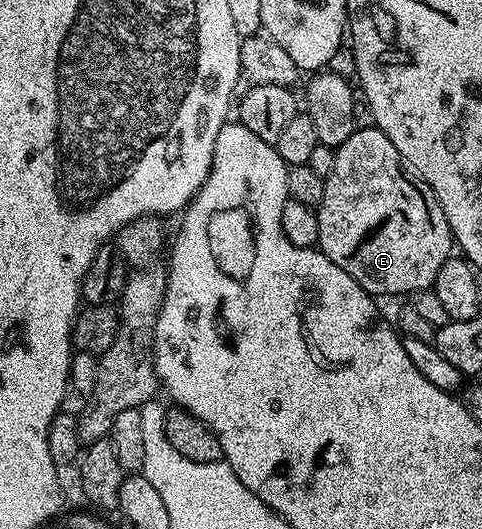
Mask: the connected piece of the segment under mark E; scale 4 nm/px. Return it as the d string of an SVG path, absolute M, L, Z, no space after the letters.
M377 127L355 128L354 133L344 139L344 143L336 146L334 154L336 167L332 167L332 175L324 178L324 199L316 207L320 227L317 248L328 259L332 259L340 271L348 271L348 275L352 275L352 279L356 279L356 283L360 283L360 287L371 295L409 295L417 289L431 288L436 271L440 271L443 263L451 257L456 245L436 195L426 188L423 181L411 176L400 151L392 147L392 139L388 139L388 135Z

